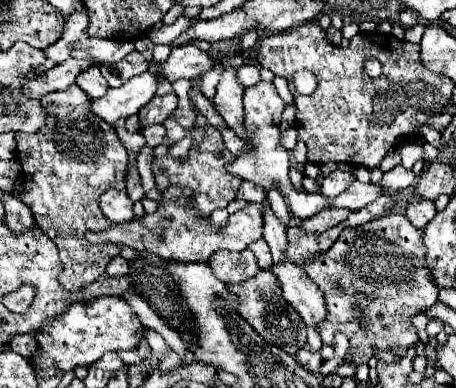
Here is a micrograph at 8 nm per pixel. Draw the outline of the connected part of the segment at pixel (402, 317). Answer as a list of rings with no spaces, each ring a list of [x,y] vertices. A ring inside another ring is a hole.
[[[389,213],[385,217],[363,223],[359,227],[345,229],[329,251],[317,255],[313,261],[309,261],[305,265],[305,273],[323,291],[327,311],[329,311],[327,319],[321,321],[321,325],[319,325],[323,343],[333,345],[335,331],[345,333],[349,337],[351,359],[359,365],[367,363],[375,349],[389,349],[395,357],[403,357],[405,351],[417,343],[417,331],[409,323],[409,317],[421,313],[427,307],[433,307],[437,301],[437,297],[433,297],[433,281],[431,281],[431,275],[429,275],[429,269],[427,269],[423,257],[425,257],[425,247],[421,243],[421,231],[417,227],[413,227],[413,223],[405,215]],[[361,291],[375,299],[369,303],[363,303],[363,309],[361,309],[363,317],[357,321],[353,317],[353,305],[355,305],[353,295],[361,293]]]

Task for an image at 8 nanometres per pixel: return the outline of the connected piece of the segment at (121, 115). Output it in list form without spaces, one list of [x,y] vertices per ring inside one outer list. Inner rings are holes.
[[[145,71],[125,81],[117,89],[109,89],[105,97],[91,100],[90,109],[92,113],[105,119],[111,127],[115,127],[121,143],[137,153],[145,145],[145,139],[127,133],[125,119],[133,113],[139,113],[139,109],[143,109],[153,99],[155,91],[157,91],[157,77]]]

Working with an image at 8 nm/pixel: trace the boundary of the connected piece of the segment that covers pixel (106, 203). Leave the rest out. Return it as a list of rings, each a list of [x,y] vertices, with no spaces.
[[[107,189],[99,197],[99,207],[101,207],[103,215],[113,223],[125,223],[125,221],[133,219],[133,203],[125,191]]]

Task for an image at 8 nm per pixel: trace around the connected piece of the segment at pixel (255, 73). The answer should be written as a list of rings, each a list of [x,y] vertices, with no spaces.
[[[243,65],[243,67],[237,69],[237,79],[241,81],[243,87],[251,87],[251,85],[255,85],[255,83],[261,81],[259,69],[253,67],[253,65]]]

